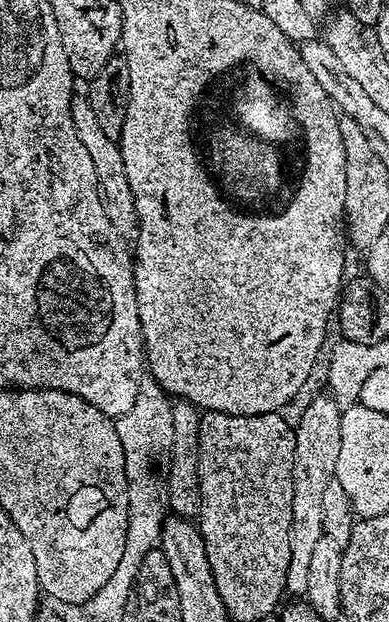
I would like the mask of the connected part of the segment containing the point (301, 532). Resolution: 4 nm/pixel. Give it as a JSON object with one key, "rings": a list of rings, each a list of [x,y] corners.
{"rings":[[[327,394],[316,396],[308,404],[300,424],[295,425],[296,430],[296,457],[294,458],[294,506],[292,507],[292,521],[290,522],[290,570],[286,574],[286,589],[292,592],[293,597],[304,598],[308,595],[308,581],[310,560],[314,555],[314,545],[325,539],[322,530],[322,502],[325,491],[336,479],[338,466],[338,450],[342,446],[342,430],[340,429],[341,409]]]}

